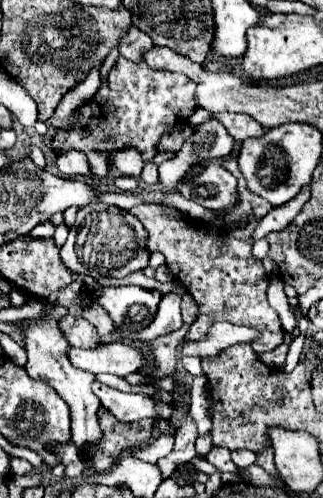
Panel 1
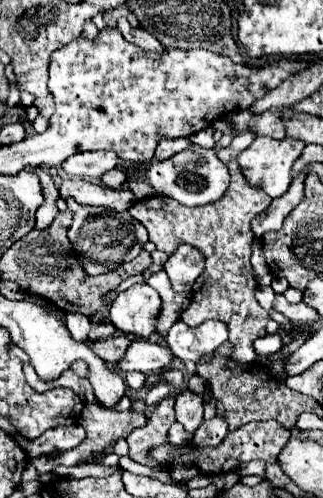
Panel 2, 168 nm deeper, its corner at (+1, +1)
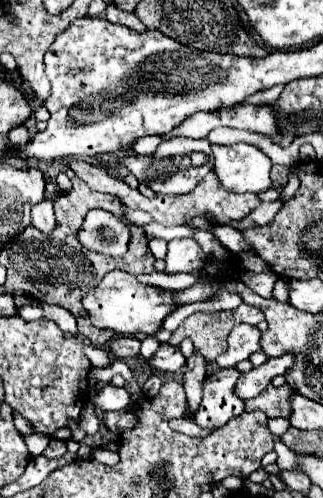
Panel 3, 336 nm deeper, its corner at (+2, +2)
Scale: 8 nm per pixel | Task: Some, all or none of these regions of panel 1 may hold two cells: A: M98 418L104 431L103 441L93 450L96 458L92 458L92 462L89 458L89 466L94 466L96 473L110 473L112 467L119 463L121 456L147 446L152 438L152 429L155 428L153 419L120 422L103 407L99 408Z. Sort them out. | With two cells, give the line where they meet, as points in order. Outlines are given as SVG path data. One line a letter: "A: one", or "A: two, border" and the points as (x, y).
A: one

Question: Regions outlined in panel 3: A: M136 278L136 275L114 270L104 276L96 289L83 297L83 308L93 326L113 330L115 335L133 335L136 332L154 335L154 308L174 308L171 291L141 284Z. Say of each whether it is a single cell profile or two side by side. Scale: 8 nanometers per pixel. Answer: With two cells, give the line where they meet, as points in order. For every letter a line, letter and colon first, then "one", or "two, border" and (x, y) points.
A: one

